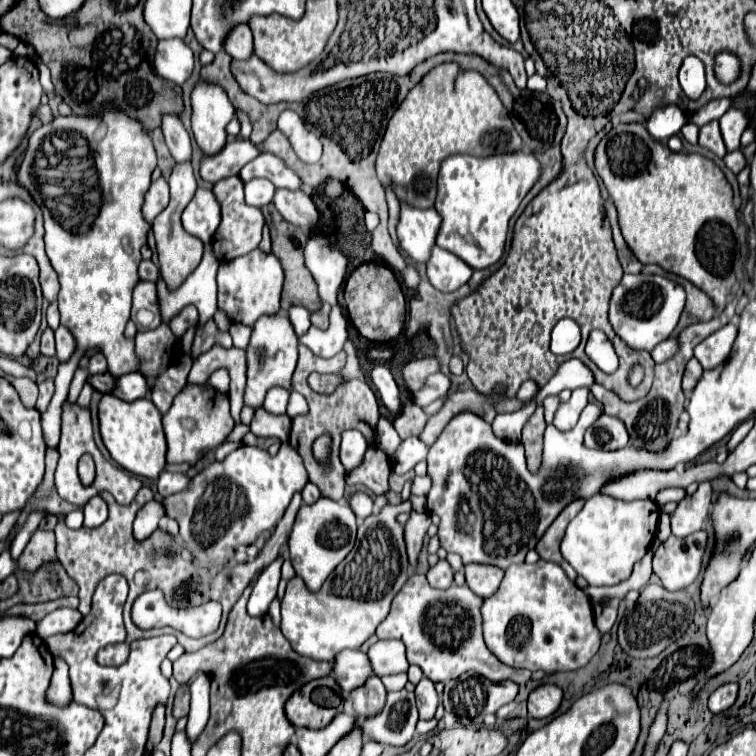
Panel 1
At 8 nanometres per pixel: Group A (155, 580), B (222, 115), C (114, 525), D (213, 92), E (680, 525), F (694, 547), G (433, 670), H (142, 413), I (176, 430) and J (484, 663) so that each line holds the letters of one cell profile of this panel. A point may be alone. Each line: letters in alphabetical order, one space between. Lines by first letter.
A C
B D
E
F
G J
H
I

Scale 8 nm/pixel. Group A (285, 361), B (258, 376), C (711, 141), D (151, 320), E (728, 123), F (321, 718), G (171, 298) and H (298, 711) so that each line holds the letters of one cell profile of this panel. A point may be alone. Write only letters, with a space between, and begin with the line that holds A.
A B
C
D
E
F H
G

